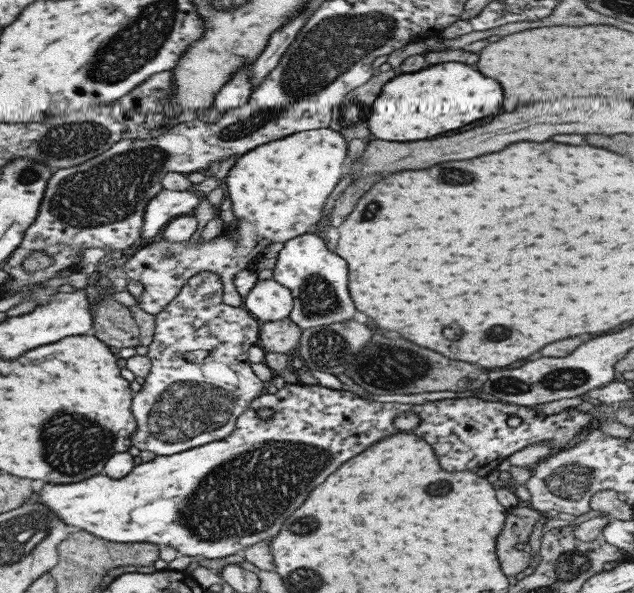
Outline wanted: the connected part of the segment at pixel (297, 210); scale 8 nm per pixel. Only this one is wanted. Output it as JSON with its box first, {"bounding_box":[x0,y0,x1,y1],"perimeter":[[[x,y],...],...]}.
{"bounding_box":[119,127,346,315],"perimeter":[[[329,127],[295,132],[281,140],[260,144],[253,150],[239,155],[223,180],[225,184],[223,189],[227,190],[227,198],[231,202],[231,214],[235,218],[233,227],[225,226],[221,235],[209,241],[198,242],[197,237],[185,242],[169,242],[160,239],[119,257],[120,274],[127,280],[137,280],[140,286],[143,286],[138,308],[146,314],[157,315],[180,292],[187,279],[201,271],[209,271],[219,277],[223,286],[225,305],[233,308],[242,307],[243,298],[239,296],[233,285],[235,274],[241,270],[250,270],[251,262],[259,260],[261,251],[268,244],[285,242],[295,236],[315,231],[315,224],[321,220],[321,212],[327,196],[343,176],[342,167],[345,157],[346,141],[341,134],[337,134]]]}

